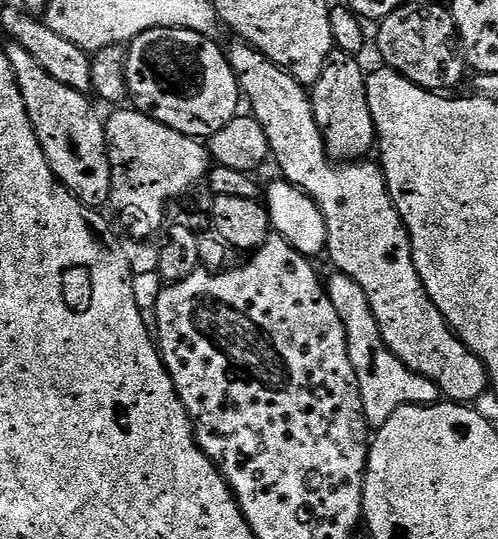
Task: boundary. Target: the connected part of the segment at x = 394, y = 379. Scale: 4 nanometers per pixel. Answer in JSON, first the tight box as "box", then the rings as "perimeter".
{"box":[327,271,441,429],"perimeter":[[[336,271],[327,276],[328,296],[342,320],[342,329],[346,329],[346,345],[350,353],[350,365],[354,365],[354,373],[358,377],[358,393],[362,393],[362,409],[369,428],[379,429],[398,413],[403,407],[430,407],[441,402],[440,387],[433,379],[414,373],[386,344],[378,329],[378,321],[374,317],[374,309],[370,309],[370,297],[366,297],[366,289],[354,281],[346,273]]]}

